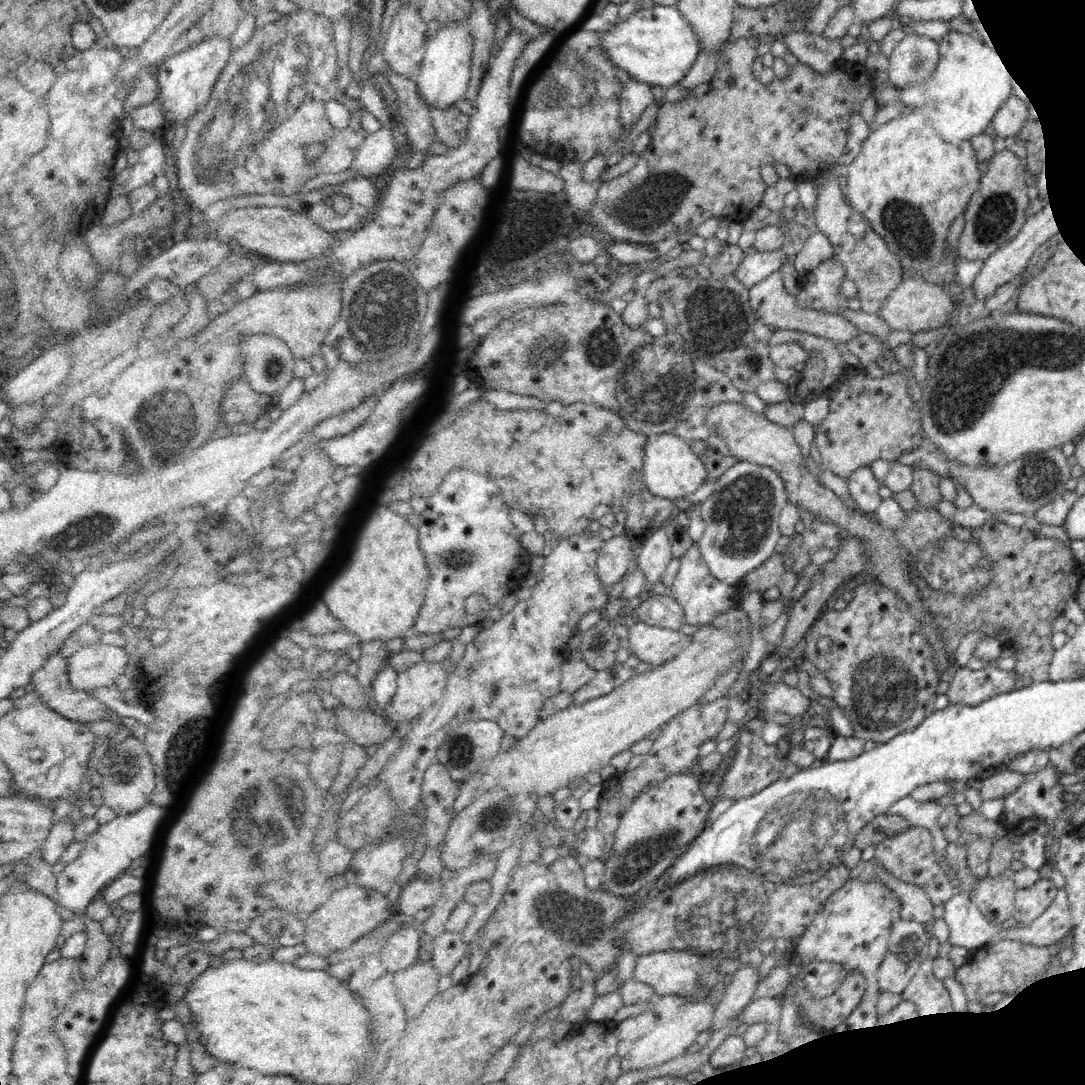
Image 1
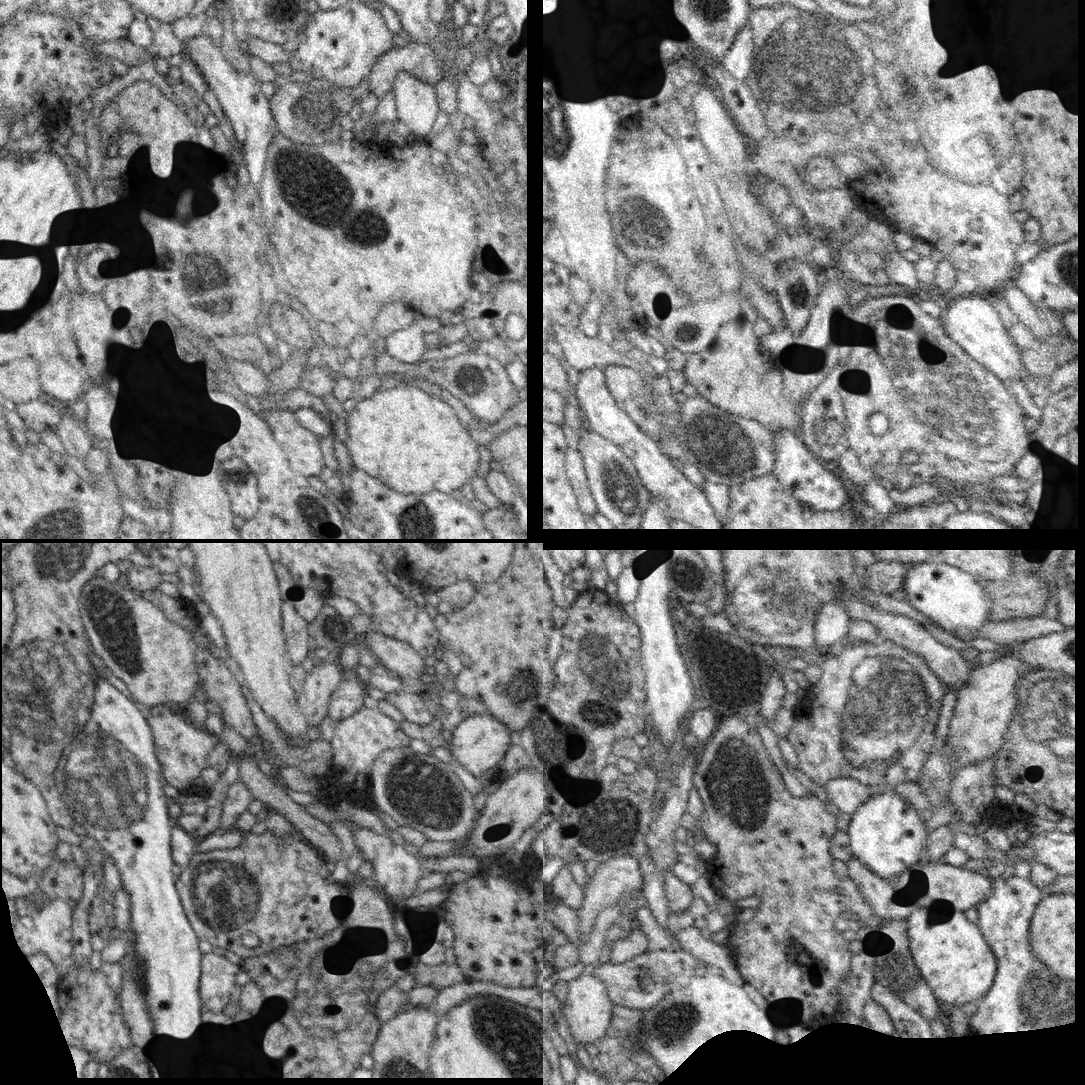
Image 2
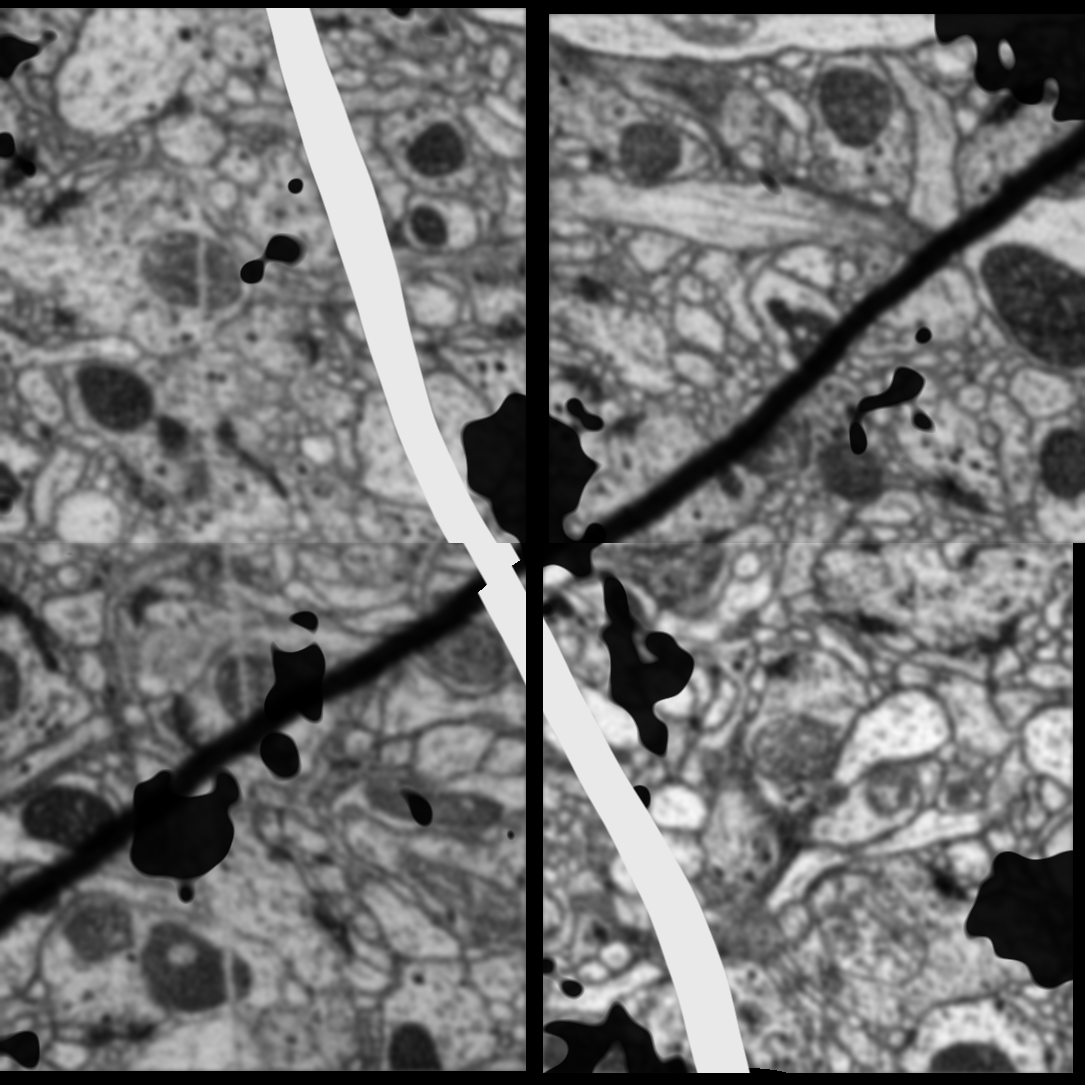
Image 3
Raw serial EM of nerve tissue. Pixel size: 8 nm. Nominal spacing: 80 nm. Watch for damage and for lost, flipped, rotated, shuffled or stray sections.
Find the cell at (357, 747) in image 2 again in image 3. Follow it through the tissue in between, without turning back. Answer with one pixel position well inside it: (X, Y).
(722, 268)

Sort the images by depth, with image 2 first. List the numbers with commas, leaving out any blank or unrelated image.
2, 1, 3

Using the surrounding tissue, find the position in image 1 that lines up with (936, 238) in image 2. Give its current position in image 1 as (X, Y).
(112, 129)

